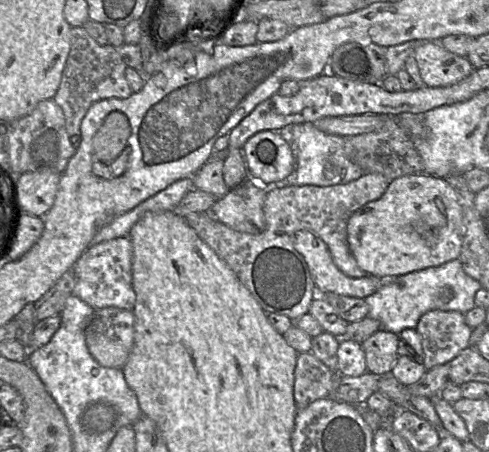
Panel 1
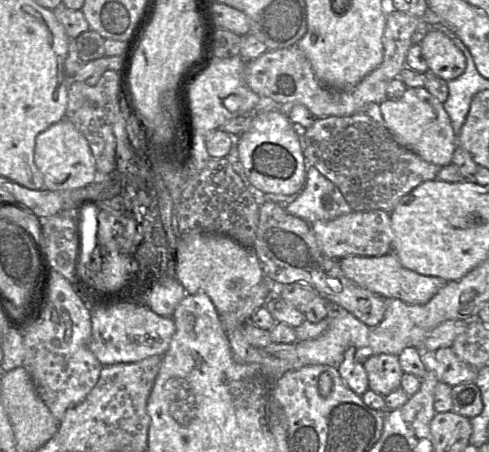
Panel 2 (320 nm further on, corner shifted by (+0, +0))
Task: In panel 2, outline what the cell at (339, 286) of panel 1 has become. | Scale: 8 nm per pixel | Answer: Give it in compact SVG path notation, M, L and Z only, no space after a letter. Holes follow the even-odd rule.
M393 252L383 256L346 256L339 260L344 275L383 298L397 298L408 304L424 305L448 282L443 278L425 276L402 266Z

